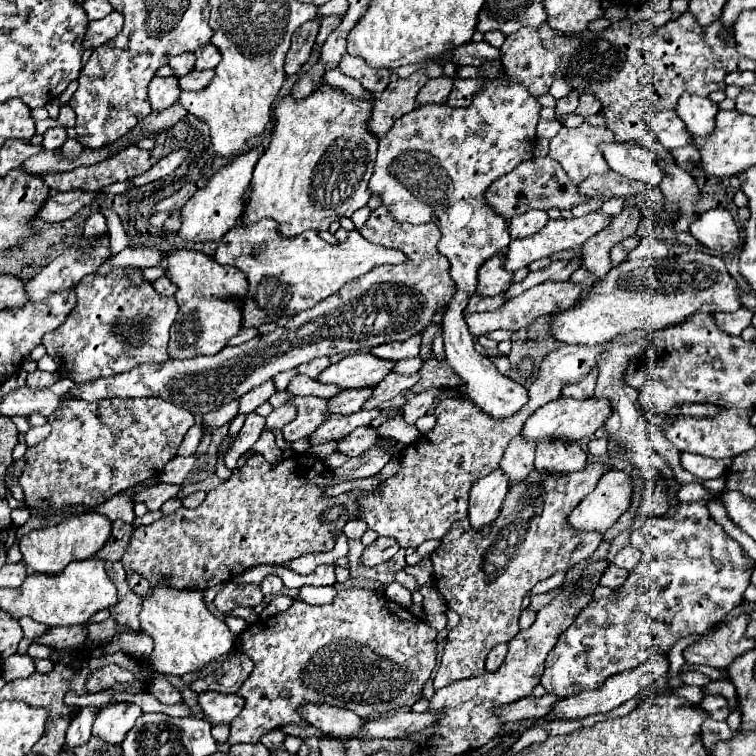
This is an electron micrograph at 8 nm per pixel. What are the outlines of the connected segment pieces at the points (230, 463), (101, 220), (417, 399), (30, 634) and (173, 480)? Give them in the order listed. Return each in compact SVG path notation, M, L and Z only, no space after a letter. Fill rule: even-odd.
M250 412L250 414L246 416L246 422L244 422L244 426L242 426L238 438L234 440L234 444L230 446L230 450L228 450L226 456L224 456L226 468L230 468L230 470L236 468L238 458L240 458L244 452L248 452L248 450L254 446L254 442L260 438L264 424L266 424L266 418L260 416L260 414L256 414L256 412Z
M92 212L84 224L84 236L94 238L94 236L104 236L108 232L106 228L106 218L100 212Z
M440 388L426 390L426 392L422 392L422 394L416 394L412 400L408 400L406 406L404 406L404 420L406 420L408 424L414 424L420 416L424 416L424 414L428 412L430 404L434 402L436 392L440 392Z
M22 618L20 626L22 626L24 636L30 640L36 640L36 638L40 638L40 634L46 634L46 628L48 628L48 626L42 626L40 622L34 622L32 618Z
M174 456L162 470L160 474L160 482L166 482L166 484L182 484L188 474L194 470L196 466L196 456L188 456L188 458L182 458L182 456Z

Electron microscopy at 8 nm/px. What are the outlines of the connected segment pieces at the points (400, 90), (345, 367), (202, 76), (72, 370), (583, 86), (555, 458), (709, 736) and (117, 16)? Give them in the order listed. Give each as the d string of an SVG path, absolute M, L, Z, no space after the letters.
M424 70L414 72L408 78L400 78L388 84L380 98L374 100L372 116L368 120L368 130L382 138L392 124L404 114L414 110L418 90L428 82L428 74Z
M370 352L350 354L342 358L340 362L328 366L320 374L318 382L324 382L324 384L332 382L346 390L366 388L366 386L376 386L378 382L382 382L392 372L392 368L394 368L394 362L376 358Z
M192 70L190 74L178 78L178 86L180 90L200 90L212 80L212 76L214 76L214 70L202 70L202 72Z
M114 268L108 274L94 272L90 276L84 276L76 286L76 294L78 294L76 308L68 314L66 322L58 326L54 332L44 334L42 338L42 344L58 364L58 374L62 378L70 378L74 382L88 382L102 376L122 374L146 362L160 364L170 360L166 350L168 336L170 336L168 332L178 314L178 304L174 296L162 296L150 284L130 282L126 268Z
M684 12L678 20L670 20L662 28L650 28L650 24L642 26L638 28L638 24L624 18L604 32L586 30L582 34L562 34L552 30L546 22L536 28L520 28L518 32L506 36L500 46L502 64L508 76L526 86L532 96L546 94L552 80L560 74L572 88L592 92L600 98L606 128L614 132L616 140L638 140L644 148L658 154L660 166L668 172L660 182L660 190L680 210L674 230L688 232L688 226L698 216L696 204L700 200L700 190L694 178L674 164L670 152L666 152L666 148L650 136L644 124L644 114L650 110L676 108L676 102L684 92L708 96L714 90L724 90L724 76L728 72L742 70L744 64L746 68L752 68L752 62L734 50L734 40L726 42L726 28L722 22L698 26L694 16Z
M538 442L536 444L536 468L548 468L550 472L576 472L586 464L586 452L578 442Z
M708 718L701 726L701 738L708 751L712 749L717 741L730 740L736 734L736 731L728 728L726 721L715 721L712 718Z
M112 12L102 20L90 22L90 28L86 32L82 46L84 48L98 48L98 46L106 44L108 40L112 40L122 30L122 24L124 24L124 18L120 12Z

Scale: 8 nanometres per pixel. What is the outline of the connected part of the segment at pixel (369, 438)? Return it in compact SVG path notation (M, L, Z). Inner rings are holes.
M360 426L354 432L350 432L346 438L336 442L336 452L354 458L360 456L362 452L366 452L370 448L370 444L374 444L378 440L378 434L372 426Z

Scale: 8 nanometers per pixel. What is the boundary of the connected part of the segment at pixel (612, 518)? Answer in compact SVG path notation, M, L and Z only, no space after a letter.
M610 470L606 472L598 486L594 488L594 492L590 492L570 514L570 526L576 530L600 530L606 532L628 508L630 508L630 500L632 500L632 480L626 472L622 470Z

